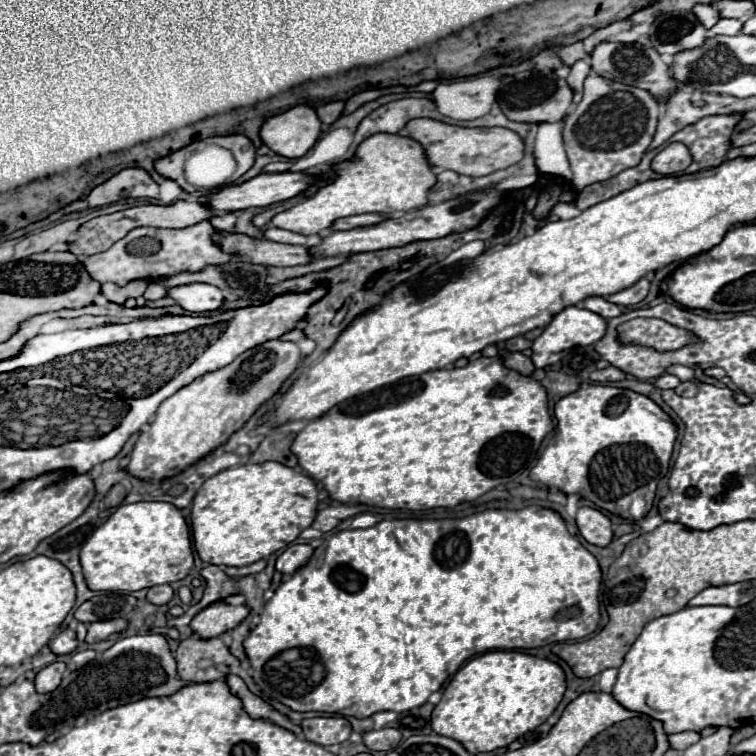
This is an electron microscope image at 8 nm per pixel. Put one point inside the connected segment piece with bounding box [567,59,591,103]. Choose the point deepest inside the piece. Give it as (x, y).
(580, 70)

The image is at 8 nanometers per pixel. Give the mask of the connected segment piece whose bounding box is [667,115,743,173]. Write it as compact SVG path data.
M743 115L703 117L701 121L677 131L667 143L679 141L689 147L693 163L685 169L685 173L697 173L701 169L721 165L725 153L731 147L731 133L735 129L735 123L741 117Z

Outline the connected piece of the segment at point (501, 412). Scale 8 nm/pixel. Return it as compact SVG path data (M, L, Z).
M497 355L497 357L479 357L461 369L453 367L453 369L427 371L423 375L407 377L407 379L401 379L393 385L385 385L385 387L375 389L371 393L343 401L337 407L333 407L329 413L325 413L323 417L309 421L307 427L295 437L291 451L297 455L299 465L307 471L307 475L311 475L315 481L321 481L325 485L325 489L329 491L331 499L335 499L335 501L365 503L365 505L387 507L387 509L421 511L421 509L433 509L433 507L455 507L461 501L475 501L477 497L495 489L497 485L505 485L505 483L515 481L521 475L521 471L527 467L527 463L537 457L537 449L539 449L543 437L551 429L553 429L553 421L549 415L545 387L539 381L535 381L533 377L521 375L521 373L505 367L503 359Z

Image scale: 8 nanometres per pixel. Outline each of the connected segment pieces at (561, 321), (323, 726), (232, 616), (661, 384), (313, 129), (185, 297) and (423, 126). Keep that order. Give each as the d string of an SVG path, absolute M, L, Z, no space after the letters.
M575 305L567 307L559 315L555 315L553 321L545 327L545 331L533 341L531 361L537 369L545 369L547 365L559 361L559 351L573 349L573 347L579 347L579 345L593 345L595 341L599 341L605 335L605 331L607 331L607 321L601 315L597 315L589 309L575 307Z
M313 717L313 719L303 719L301 721L303 733L309 741L319 743L319 745L333 745L333 743L343 743L345 737L349 739L351 735L351 725L345 717Z
M227 603L209 605L193 617L189 627L201 639L213 639L213 637L219 637L221 633L237 627L247 617L247 613L249 613L249 609L245 605L239 605L239 607L233 607Z
M663 373L663 375L655 381L655 385L657 385L659 389L675 389L675 387L679 387L679 385L681 385L681 381L679 381L675 375Z
M295 105L279 115L269 117L261 127L263 143L289 159L303 157L319 139L321 121L313 107Z
M189 283L189 285L177 285L169 287L167 295L173 297L185 311L189 313L209 313L221 307L223 293L215 285L205 283Z
M429 117L411 119L405 125L405 133L413 137L425 149L425 157L431 165L441 169L451 169L461 175L481 177L489 175L497 169L507 169L515 165L523 157L523 141L515 131L503 127L459 127L443 121L435 121Z

